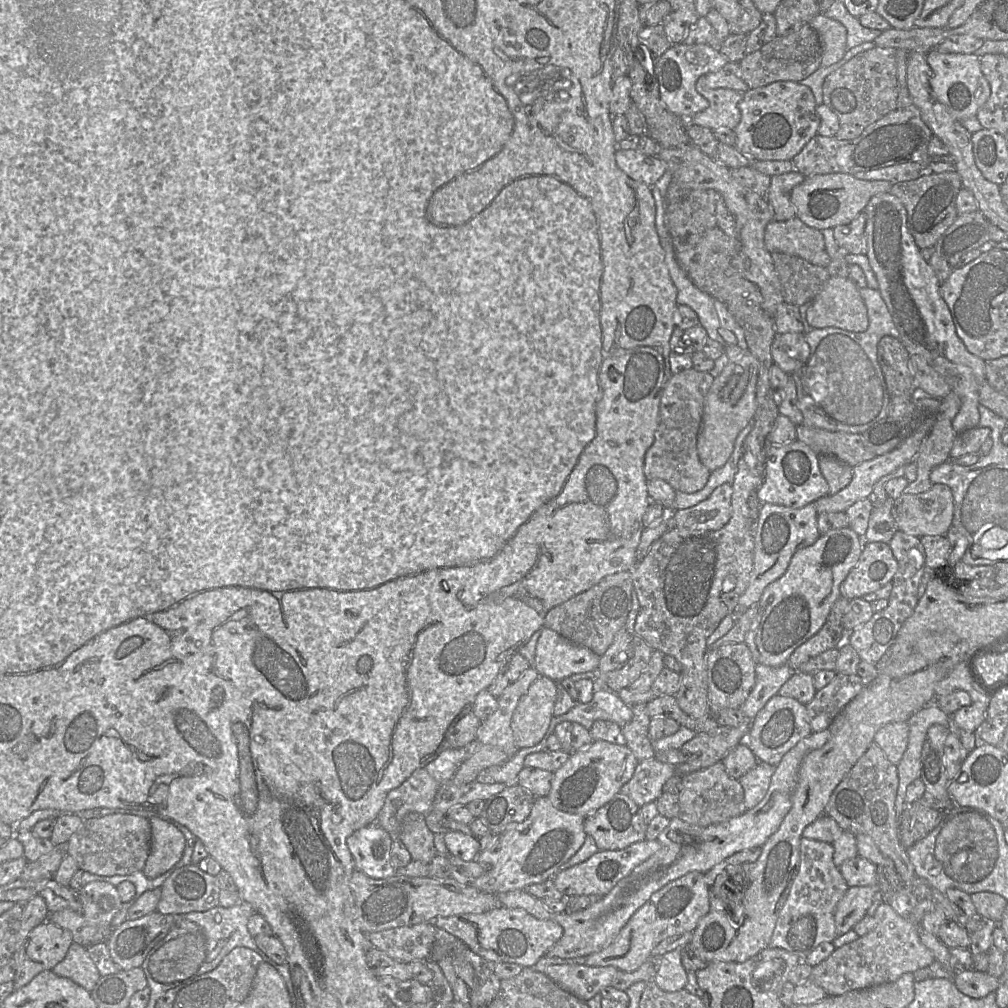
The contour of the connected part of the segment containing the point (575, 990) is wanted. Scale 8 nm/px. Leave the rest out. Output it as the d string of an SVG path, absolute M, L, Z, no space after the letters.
M551 965L544 974L559 987L582 1001L588 1001L611 985L618 970L613 966Z

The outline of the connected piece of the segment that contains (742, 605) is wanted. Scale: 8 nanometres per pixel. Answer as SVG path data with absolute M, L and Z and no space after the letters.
M762 503L754 530L753 570L745 592L740 596L736 612L743 613L757 604L765 588L779 579L787 570L796 551L811 546L820 537L815 503L802 508Z

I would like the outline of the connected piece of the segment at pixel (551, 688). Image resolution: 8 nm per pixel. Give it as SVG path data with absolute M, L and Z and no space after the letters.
M539 676L520 698L511 719L511 729L518 749L531 747L545 735L557 699L558 682Z

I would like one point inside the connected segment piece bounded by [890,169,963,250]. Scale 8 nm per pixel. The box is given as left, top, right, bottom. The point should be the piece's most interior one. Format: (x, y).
(930, 201)

